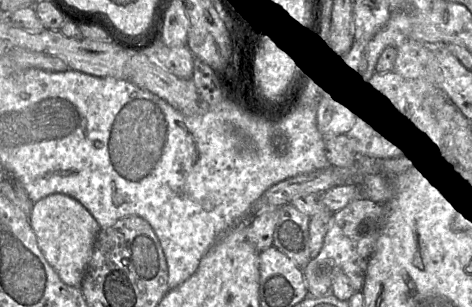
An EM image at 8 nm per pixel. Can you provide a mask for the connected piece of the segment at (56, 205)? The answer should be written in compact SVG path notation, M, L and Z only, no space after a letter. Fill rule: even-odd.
M54 193L33 204L29 222L41 252L60 279L69 286L80 287L93 255L95 240L101 229L94 217L75 198Z

